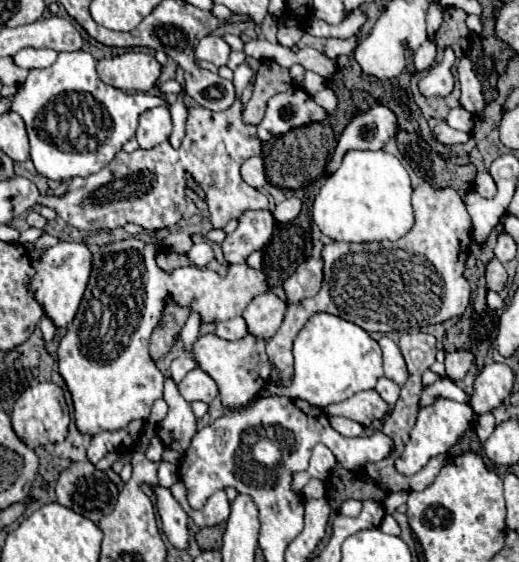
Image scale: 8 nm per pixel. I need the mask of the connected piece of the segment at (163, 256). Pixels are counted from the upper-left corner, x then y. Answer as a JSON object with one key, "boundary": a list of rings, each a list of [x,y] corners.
{"boundary":[[[161,249],[155,257],[157,265],[165,271],[165,273],[171,273],[173,269],[181,267],[181,265],[187,265],[187,257],[185,255],[179,255],[175,251],[169,251],[169,249]]]}

